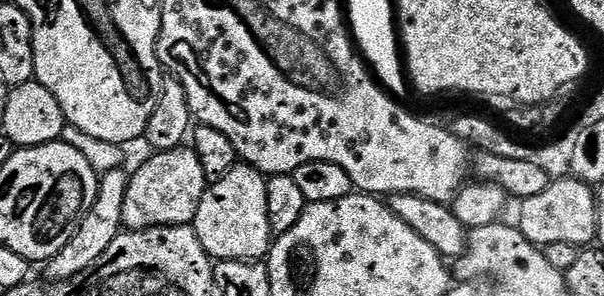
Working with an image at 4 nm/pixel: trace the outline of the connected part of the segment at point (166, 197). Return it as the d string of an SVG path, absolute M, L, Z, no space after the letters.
M182 144L162 150L165 150L162 154L151 155L137 171L132 171L127 188L127 200L123 200L125 230L146 230L156 226L188 226L203 200L207 179L203 172L203 164L199 164L199 156L192 145Z

